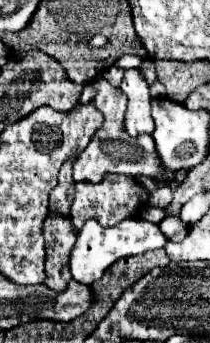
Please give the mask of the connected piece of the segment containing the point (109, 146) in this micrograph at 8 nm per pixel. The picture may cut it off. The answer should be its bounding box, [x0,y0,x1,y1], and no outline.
[73,76,177,184]

